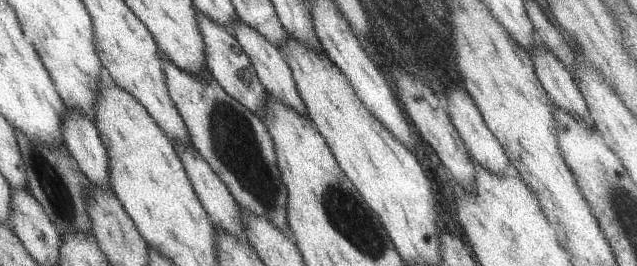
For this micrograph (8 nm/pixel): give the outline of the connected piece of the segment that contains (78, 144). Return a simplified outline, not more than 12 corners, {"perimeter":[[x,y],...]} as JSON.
{"perimeter":[[67,112],[63,145],[94,188],[111,191],[109,158],[94,122]]}

